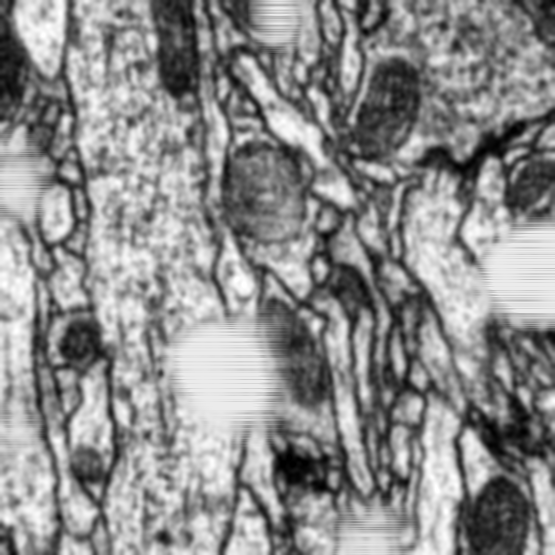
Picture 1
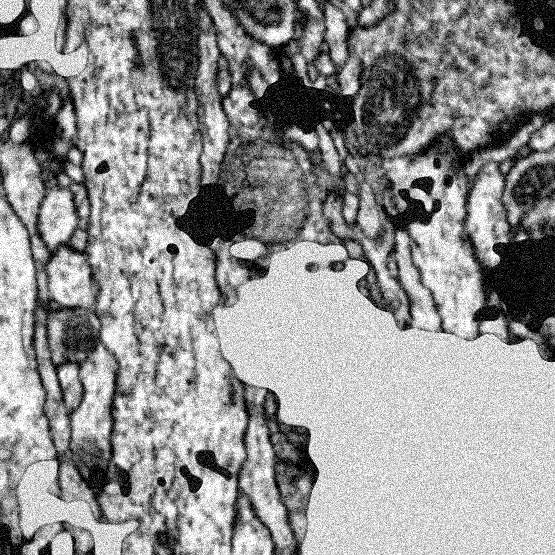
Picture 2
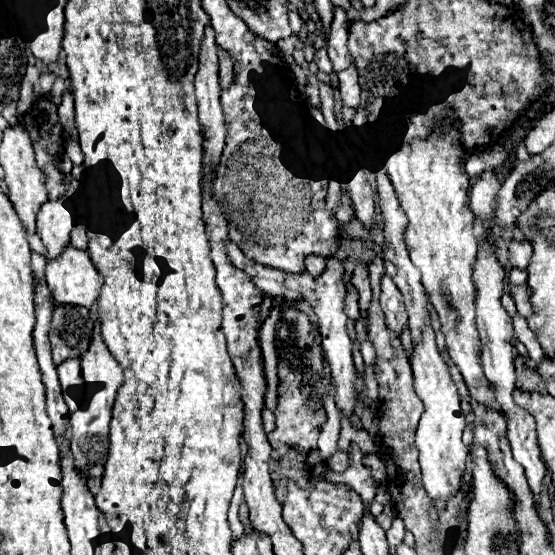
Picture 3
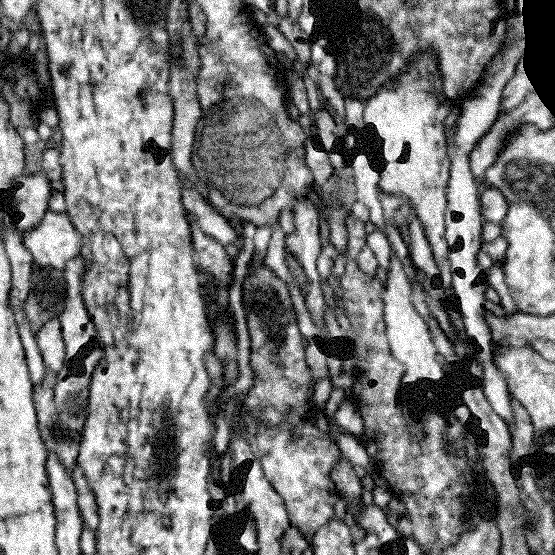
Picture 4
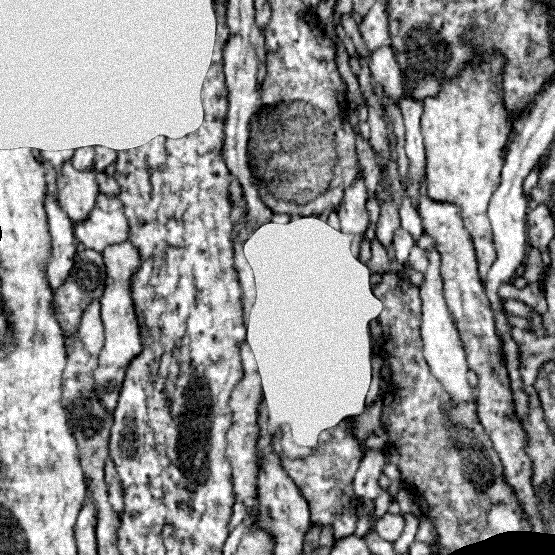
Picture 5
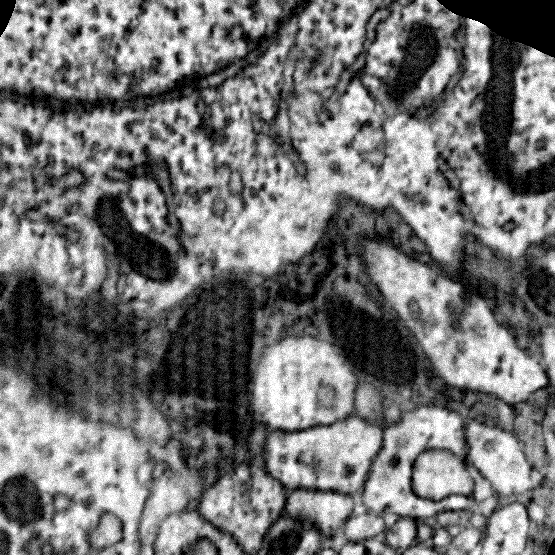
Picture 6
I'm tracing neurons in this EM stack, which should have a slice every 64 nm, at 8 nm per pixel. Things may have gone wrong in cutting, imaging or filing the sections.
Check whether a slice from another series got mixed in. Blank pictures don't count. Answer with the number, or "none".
6

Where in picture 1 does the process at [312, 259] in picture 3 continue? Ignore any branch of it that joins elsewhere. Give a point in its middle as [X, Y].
[321, 265]

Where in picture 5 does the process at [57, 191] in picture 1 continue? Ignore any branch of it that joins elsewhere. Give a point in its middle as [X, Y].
[78, 190]

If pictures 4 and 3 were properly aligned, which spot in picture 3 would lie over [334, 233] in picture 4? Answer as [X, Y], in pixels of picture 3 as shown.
[357, 274]

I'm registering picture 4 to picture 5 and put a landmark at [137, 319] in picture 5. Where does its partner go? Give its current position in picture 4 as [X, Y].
[98, 329]

